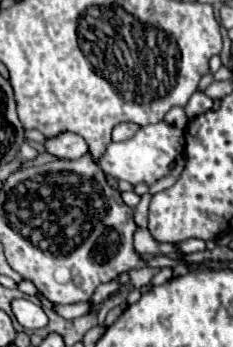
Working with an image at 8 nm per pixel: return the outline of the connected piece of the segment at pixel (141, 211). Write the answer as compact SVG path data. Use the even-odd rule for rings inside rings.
M144 194L142 202L134 208L134 220L140 228L148 226L148 200L150 200L150 194Z

